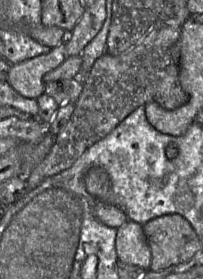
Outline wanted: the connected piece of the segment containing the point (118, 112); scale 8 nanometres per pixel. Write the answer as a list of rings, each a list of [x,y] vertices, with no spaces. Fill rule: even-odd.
[[[156,24],[142,41],[128,52],[99,57],[88,72],[74,111],[47,156],[25,178],[26,191],[38,187],[46,178],[69,169],[93,144],[106,137],[131,112],[148,102],[173,110],[187,101],[179,82],[181,27]]]

